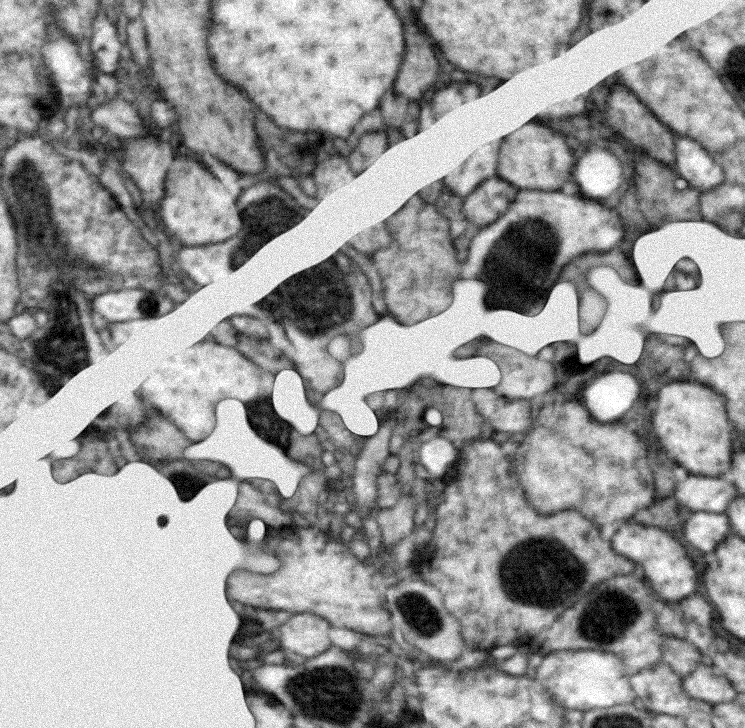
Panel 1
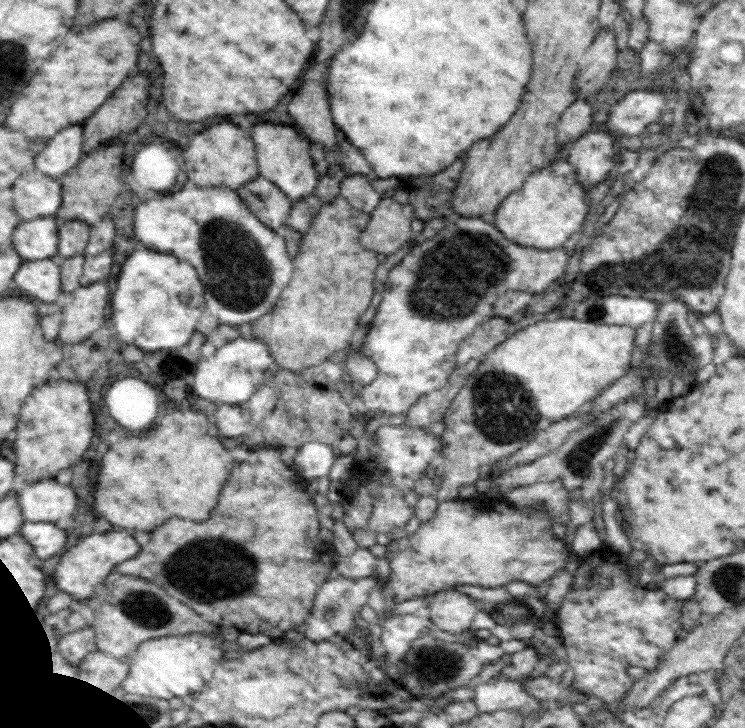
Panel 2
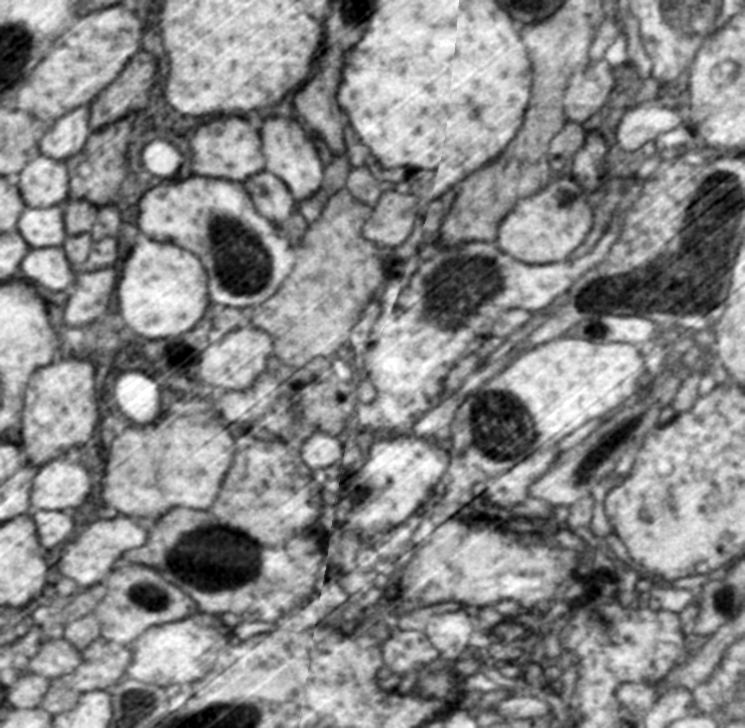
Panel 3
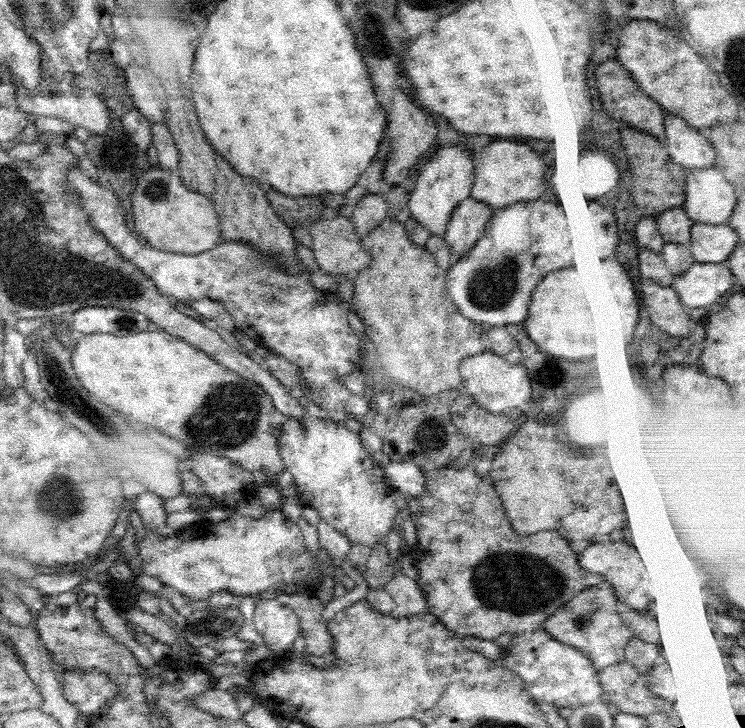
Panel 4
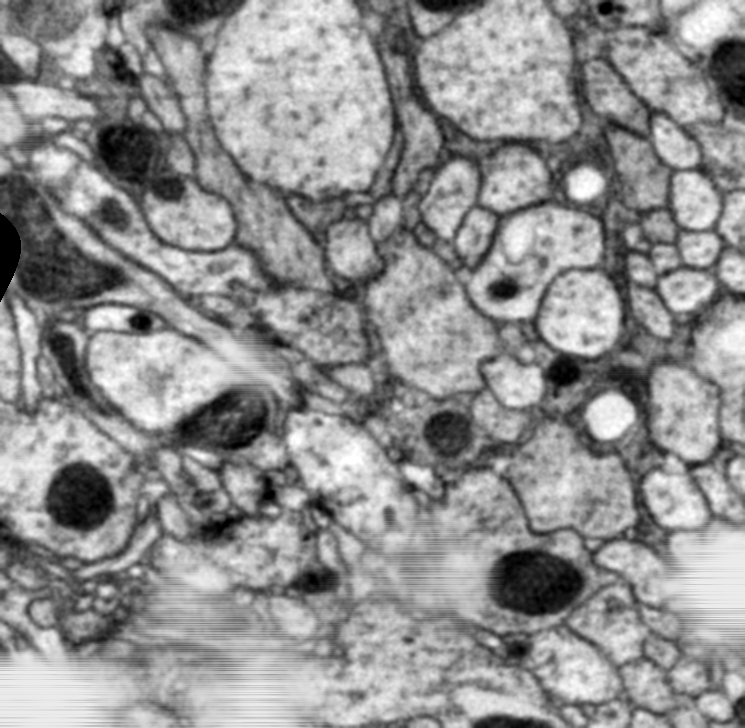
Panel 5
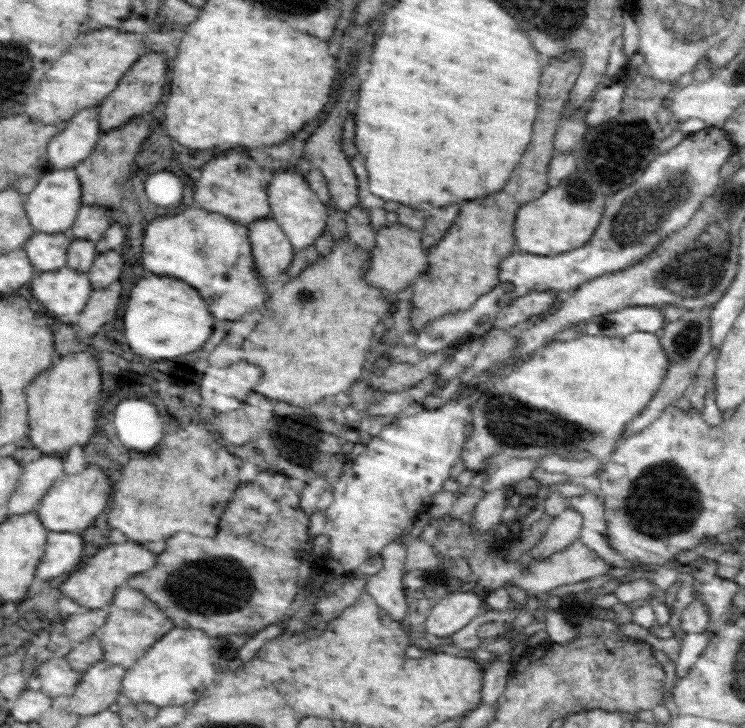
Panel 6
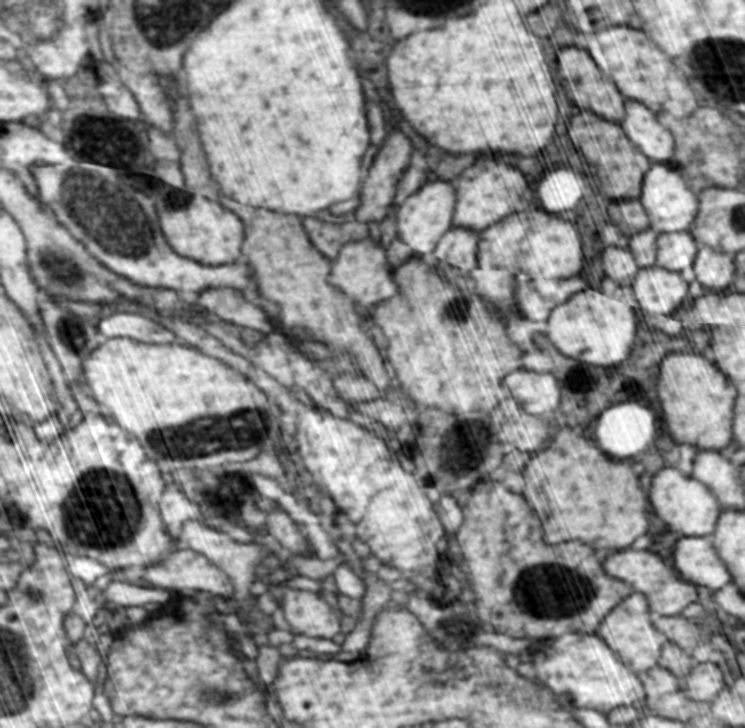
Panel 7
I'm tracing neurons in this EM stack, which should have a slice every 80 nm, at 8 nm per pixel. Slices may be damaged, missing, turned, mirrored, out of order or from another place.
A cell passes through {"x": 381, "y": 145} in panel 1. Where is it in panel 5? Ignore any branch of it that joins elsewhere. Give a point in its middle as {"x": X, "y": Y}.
{"x": 387, "y": 216}

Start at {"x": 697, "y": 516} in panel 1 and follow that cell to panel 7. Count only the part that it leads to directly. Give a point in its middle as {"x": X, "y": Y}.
{"x": 695, "y": 557}

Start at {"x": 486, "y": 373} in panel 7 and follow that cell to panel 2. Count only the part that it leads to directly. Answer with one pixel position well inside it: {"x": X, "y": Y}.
{"x": 314, "y": 318}

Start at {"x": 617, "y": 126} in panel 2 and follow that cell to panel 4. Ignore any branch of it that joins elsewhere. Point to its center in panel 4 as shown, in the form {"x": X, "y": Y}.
{"x": 89, "y": 112}

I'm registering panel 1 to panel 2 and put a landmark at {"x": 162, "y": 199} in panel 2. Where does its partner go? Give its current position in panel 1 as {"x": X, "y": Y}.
{"x": 592, "y": 210}

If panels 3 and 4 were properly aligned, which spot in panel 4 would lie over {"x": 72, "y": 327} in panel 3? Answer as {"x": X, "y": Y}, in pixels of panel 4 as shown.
{"x": 686, "y": 339}

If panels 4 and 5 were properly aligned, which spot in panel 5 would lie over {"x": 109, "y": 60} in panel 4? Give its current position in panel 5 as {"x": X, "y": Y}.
{"x": 117, "y": 58}

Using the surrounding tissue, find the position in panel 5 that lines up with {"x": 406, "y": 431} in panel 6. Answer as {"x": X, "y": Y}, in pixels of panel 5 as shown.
{"x": 338, "y": 431}

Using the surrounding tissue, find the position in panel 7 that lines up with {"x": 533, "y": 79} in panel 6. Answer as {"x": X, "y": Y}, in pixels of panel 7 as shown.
{"x": 193, "y": 76}

